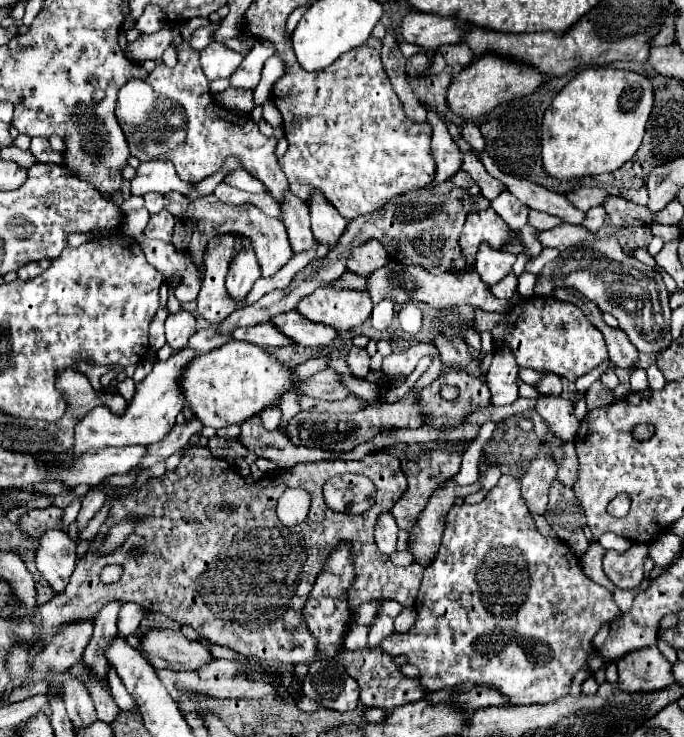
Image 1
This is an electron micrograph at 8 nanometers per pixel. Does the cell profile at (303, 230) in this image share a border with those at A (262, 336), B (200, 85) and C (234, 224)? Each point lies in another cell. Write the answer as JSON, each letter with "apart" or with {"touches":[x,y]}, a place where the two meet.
{"A":"apart","B":{"touches":[282,195]},"C":{"touches":[287,235]}}

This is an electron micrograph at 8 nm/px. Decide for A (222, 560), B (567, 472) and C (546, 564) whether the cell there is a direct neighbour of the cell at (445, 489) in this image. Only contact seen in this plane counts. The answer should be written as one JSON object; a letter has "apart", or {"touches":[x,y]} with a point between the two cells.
{"A":{"touches":[419,564]},"B":"apart","C":{"touches":[442,536]}}

